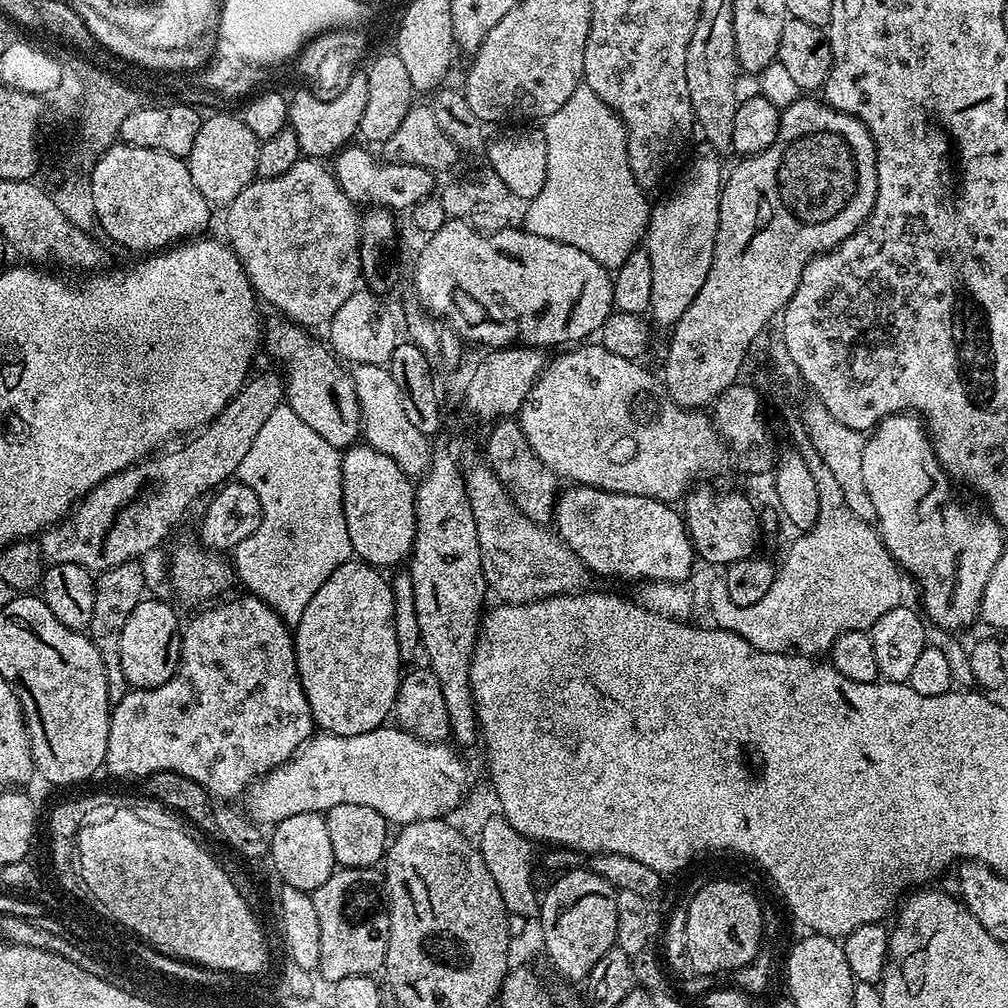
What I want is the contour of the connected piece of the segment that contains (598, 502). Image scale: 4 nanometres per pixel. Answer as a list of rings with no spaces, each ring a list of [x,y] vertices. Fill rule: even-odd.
[[[568,486],[556,497],[554,513],[554,531],[564,544],[582,558],[589,573],[600,576],[617,576],[620,580],[636,580],[647,582],[661,580],[666,583],[679,584],[687,581],[692,572],[694,549],[688,538],[688,528],[684,517],[676,512],[671,503],[654,498],[646,498],[638,494],[622,494],[621,492],[603,492],[600,488],[587,486]]]

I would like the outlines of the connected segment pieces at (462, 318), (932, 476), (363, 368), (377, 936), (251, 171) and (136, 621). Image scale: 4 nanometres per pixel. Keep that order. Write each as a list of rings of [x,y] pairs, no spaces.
[[[449,218],[442,226],[442,230],[438,230],[433,236],[427,237],[423,242],[425,243],[424,249],[417,254],[416,269],[412,272],[412,284],[416,287],[417,297],[415,296],[415,299],[429,316],[454,329],[465,341],[471,342],[473,340],[476,344],[485,344],[485,349],[495,350],[497,348],[510,348],[520,345],[525,348],[549,350],[548,348],[557,347],[556,349],[559,349],[561,346],[572,346],[577,342],[587,341],[591,337],[588,336],[591,332],[592,335],[599,333],[608,316],[614,311],[612,276],[609,269],[603,268],[598,262],[594,262],[594,258],[590,258],[590,254],[585,254],[582,250],[578,250],[578,246],[566,246],[557,240],[542,238],[538,234],[529,232],[523,226],[500,229],[497,232],[483,232],[464,220]]]
[[[919,415],[888,416],[876,425],[867,437],[862,452],[862,475],[866,491],[874,504],[874,524],[884,540],[886,550],[907,575],[909,572],[920,583],[920,596],[924,599],[923,615],[933,625],[945,630],[957,630],[967,624],[977,623],[986,582],[998,558],[1006,551],[1006,532],[991,515],[975,516],[956,501],[952,493],[953,481],[936,461],[932,441]]]
[[[357,363],[355,367],[351,369],[351,374],[360,403],[360,430],[363,439],[374,450],[394,458],[394,462],[398,462],[398,466],[408,477],[423,476],[430,463],[430,440],[411,424],[391,371],[385,365]]]
[[[337,867],[330,878],[326,878],[326,882],[310,895],[321,935],[318,975],[333,985],[342,978],[379,973],[384,966],[388,933],[384,925],[386,916],[382,911],[382,884],[377,869]]]
[[[239,115],[236,116],[212,116],[201,123],[198,130],[198,138],[194,138],[194,150],[186,157],[188,162],[188,176],[194,178],[194,186],[202,194],[202,198],[208,201],[209,205],[226,206],[246,190],[246,186],[257,179],[256,159],[260,145],[256,135],[250,130],[250,126],[244,124]]]
[[[145,598],[134,606],[132,616],[126,618],[126,626],[122,626],[122,674],[126,674],[129,689],[157,688],[162,686],[175,674],[180,664],[180,637],[182,620],[168,604],[160,600]]]

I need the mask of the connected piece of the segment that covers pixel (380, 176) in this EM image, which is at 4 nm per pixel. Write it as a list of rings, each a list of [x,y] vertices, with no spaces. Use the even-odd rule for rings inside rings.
[[[356,147],[341,148],[330,164],[330,171],[335,176],[338,186],[346,194],[346,198],[352,200],[353,204],[387,208],[393,213],[400,214],[403,208],[404,211],[411,210],[415,204],[429,199],[437,191],[438,185],[436,186],[436,180],[432,177],[435,176],[433,169],[411,162],[375,160],[368,153],[371,151],[367,147]]]

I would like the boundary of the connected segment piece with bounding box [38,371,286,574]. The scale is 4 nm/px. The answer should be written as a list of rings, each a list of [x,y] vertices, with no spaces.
[[[279,371],[258,372],[245,380],[233,400],[213,420],[199,429],[185,448],[180,448],[177,452],[165,451],[160,454],[165,456],[145,459],[124,472],[117,472],[115,476],[106,478],[80,497],[76,507],[63,520],[59,520],[51,528],[43,529],[38,536],[38,547],[45,561],[48,564],[82,566],[90,573],[99,574],[118,565],[139,561],[139,556],[154,551],[199,496],[207,497],[213,490],[235,477],[238,466],[242,466],[242,458],[250,450],[258,430],[262,430],[266,418],[274,414],[279,404],[285,403],[283,375]]]

